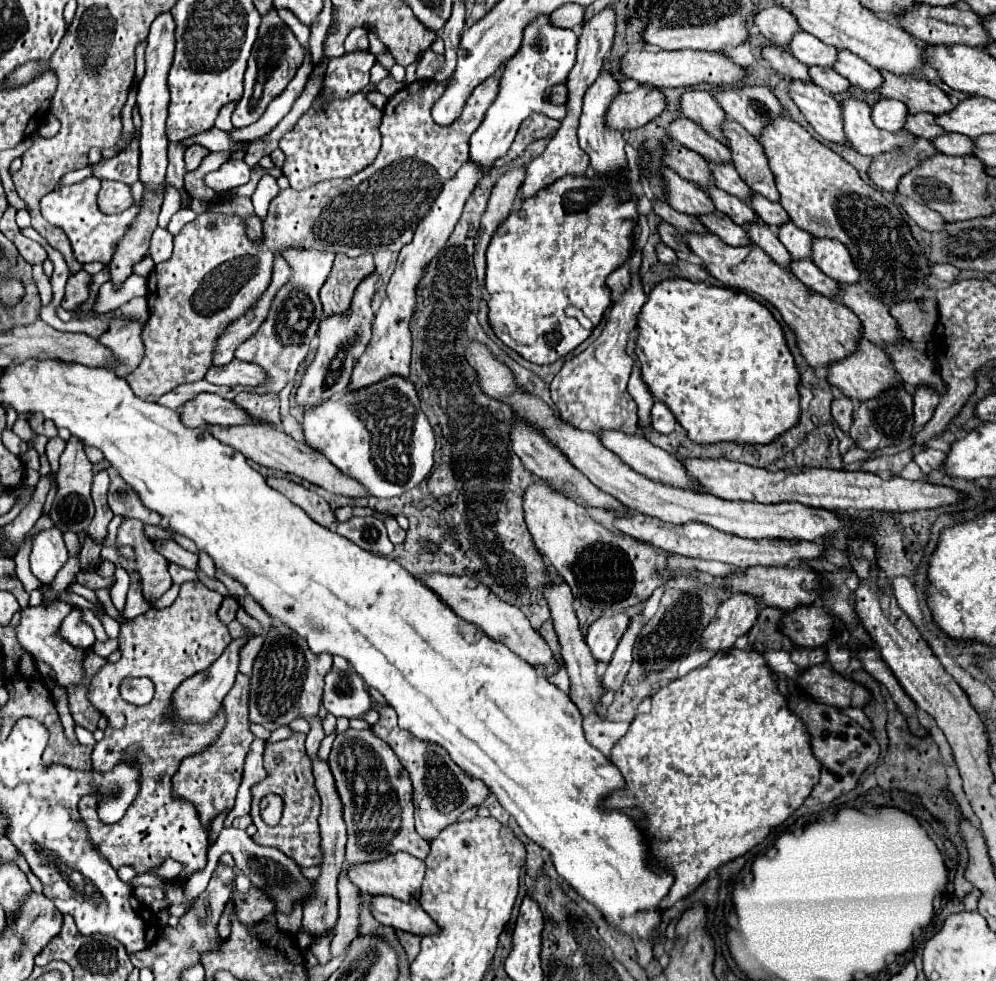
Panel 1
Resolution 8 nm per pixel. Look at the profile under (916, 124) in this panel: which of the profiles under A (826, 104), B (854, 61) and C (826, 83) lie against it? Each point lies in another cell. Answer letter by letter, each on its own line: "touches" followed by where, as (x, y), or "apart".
A: apart
B: apart
C: apart

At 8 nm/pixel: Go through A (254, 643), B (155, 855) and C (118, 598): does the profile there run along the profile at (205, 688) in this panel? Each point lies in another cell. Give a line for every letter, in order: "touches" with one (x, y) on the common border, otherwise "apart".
A: touches (239, 653)
B: touches (186, 680)
C: apart

